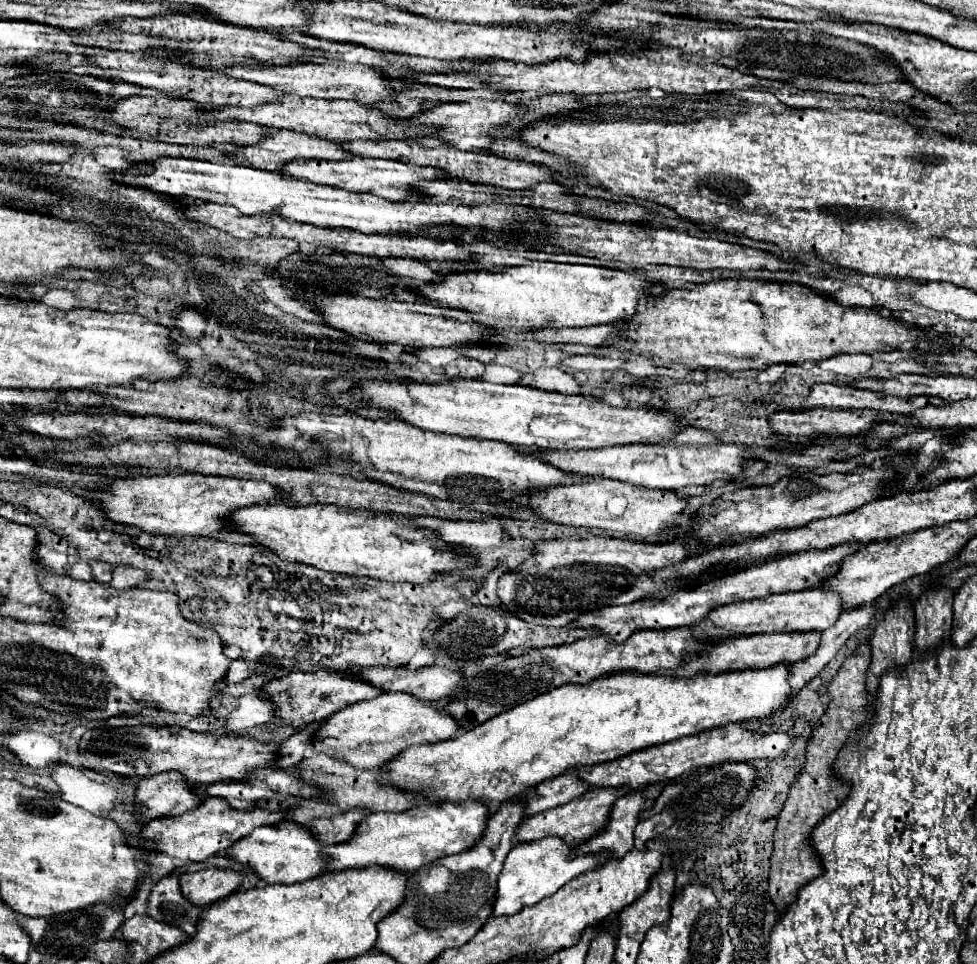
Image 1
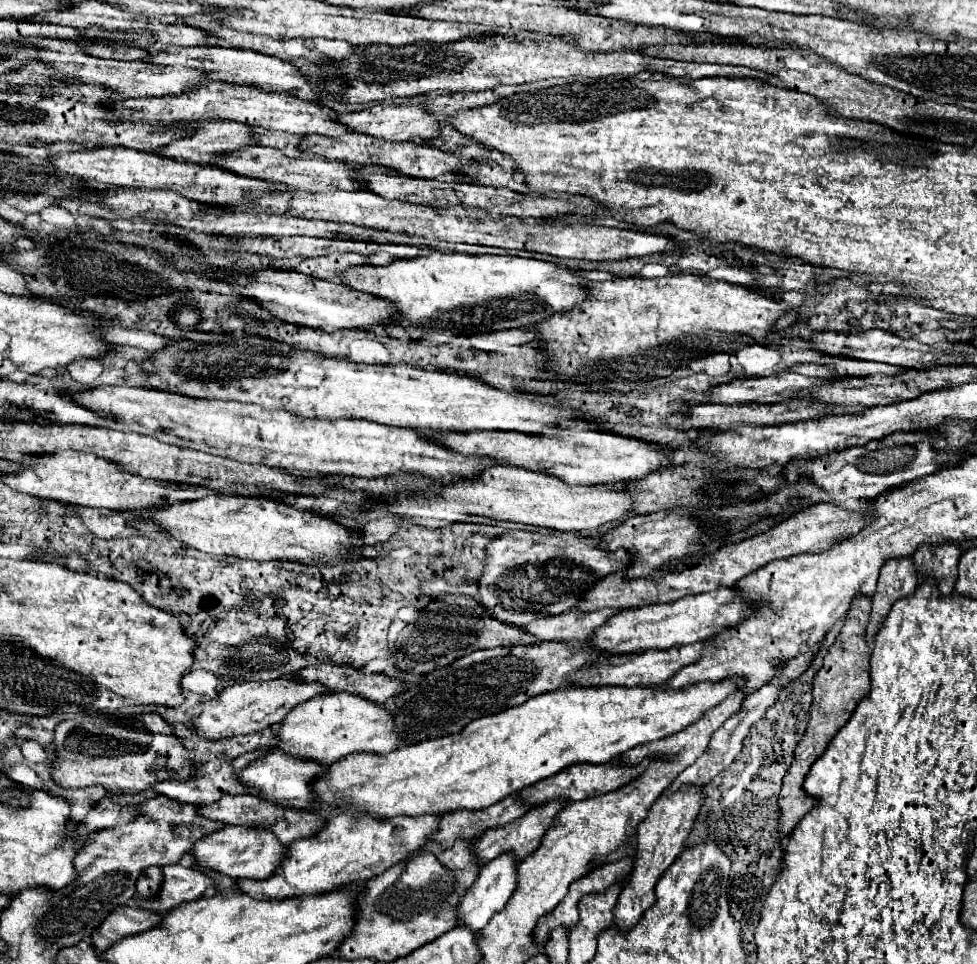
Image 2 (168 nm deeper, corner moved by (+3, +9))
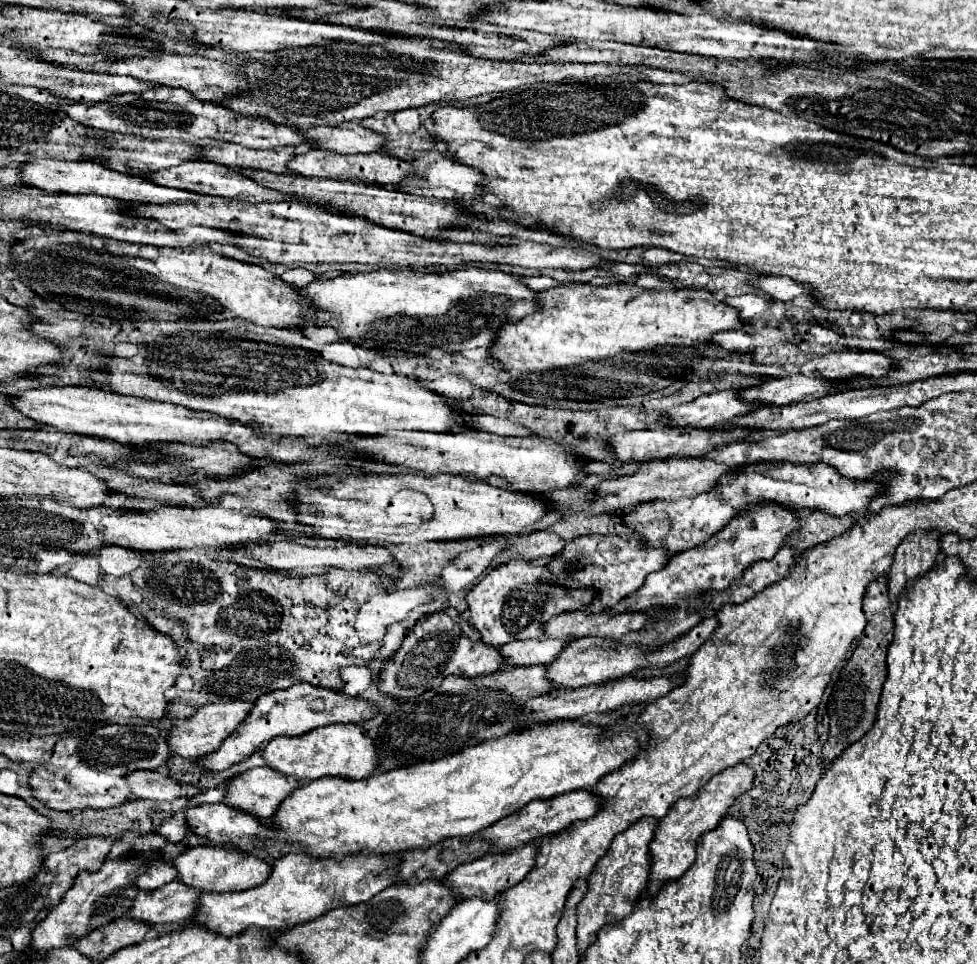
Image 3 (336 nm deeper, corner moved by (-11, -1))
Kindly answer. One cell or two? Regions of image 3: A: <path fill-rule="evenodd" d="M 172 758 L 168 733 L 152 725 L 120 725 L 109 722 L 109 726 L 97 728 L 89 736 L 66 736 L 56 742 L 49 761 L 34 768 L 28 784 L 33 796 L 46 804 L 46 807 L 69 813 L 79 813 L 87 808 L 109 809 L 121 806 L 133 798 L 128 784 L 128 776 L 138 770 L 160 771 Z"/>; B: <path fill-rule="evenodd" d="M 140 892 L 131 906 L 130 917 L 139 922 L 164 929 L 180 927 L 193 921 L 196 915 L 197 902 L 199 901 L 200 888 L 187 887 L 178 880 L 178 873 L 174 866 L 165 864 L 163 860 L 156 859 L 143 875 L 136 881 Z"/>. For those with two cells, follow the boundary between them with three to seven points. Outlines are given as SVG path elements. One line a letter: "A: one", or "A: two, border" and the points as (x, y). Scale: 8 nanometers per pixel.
A: one
B: two, border (177, 879), (175, 878), (153, 890), (140, 890)

